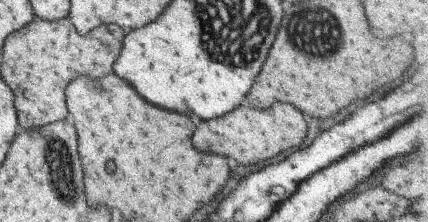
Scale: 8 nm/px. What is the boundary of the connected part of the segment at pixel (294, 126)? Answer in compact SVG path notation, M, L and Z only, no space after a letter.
M274 104L268 110L254 110L250 106L240 106L228 116L202 122L194 132L192 144L200 152L234 158L238 164L246 166L270 160L284 150L300 146L304 138L306 138L306 120L302 112L298 112L290 104Z

